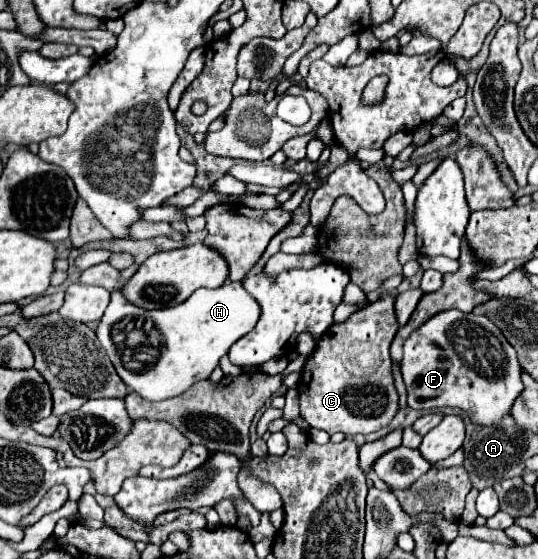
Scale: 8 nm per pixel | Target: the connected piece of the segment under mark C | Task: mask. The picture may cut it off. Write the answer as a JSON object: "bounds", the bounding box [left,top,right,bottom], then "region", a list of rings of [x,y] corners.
{"bounds":[298,293,398,437],"region":[[[384,293],[380,295],[378,301],[354,313],[346,321],[332,323],[316,343],[316,349],[306,357],[306,365],[298,381],[298,395],[300,395],[300,417],[310,427],[322,429],[328,435],[344,433],[346,437],[352,437],[356,433],[378,431],[392,421],[392,417],[398,411],[398,391],[394,385],[392,361],[390,361],[390,343],[398,331],[394,301],[396,297],[392,293]]]}

